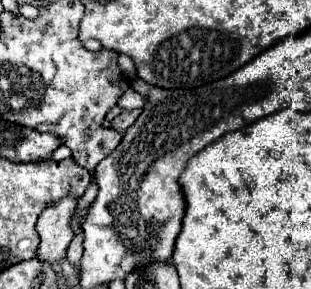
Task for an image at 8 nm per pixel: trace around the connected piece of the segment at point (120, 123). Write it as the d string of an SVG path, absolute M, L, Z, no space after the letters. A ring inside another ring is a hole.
M122 110L120 116L116 116L116 118L112 120L110 128L118 130L118 132L124 132L124 130L128 130L128 128L136 122L138 114L140 114L140 110Z

